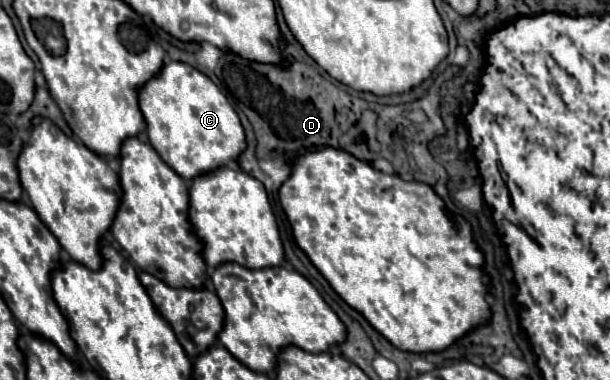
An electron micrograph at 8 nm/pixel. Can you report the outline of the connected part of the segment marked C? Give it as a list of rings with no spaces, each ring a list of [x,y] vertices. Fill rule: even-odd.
[[[173,61],[163,65],[161,73],[139,91],[139,103],[153,149],[183,179],[223,167],[247,147],[243,125],[227,97],[207,75],[187,63]]]

